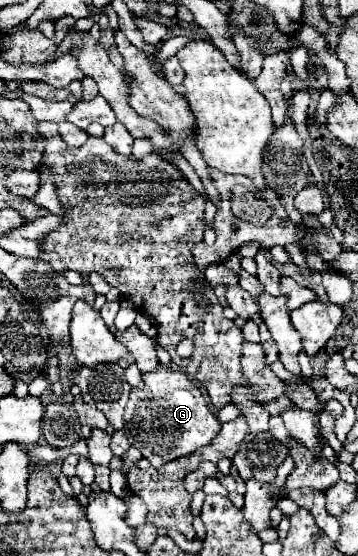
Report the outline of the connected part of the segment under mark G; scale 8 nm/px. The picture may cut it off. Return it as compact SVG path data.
M161 365L151 374L143 374L143 380L145 388L133 388L129 394L123 414L123 430L129 442L141 450L153 468L159 468L179 456L193 454L219 434L221 422L211 412L205 396L185 373Z

